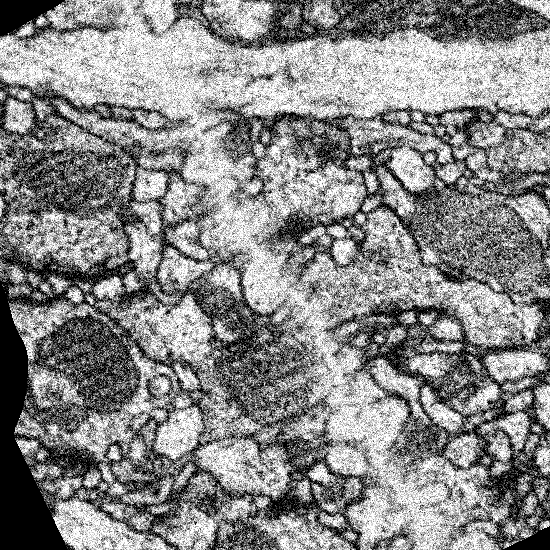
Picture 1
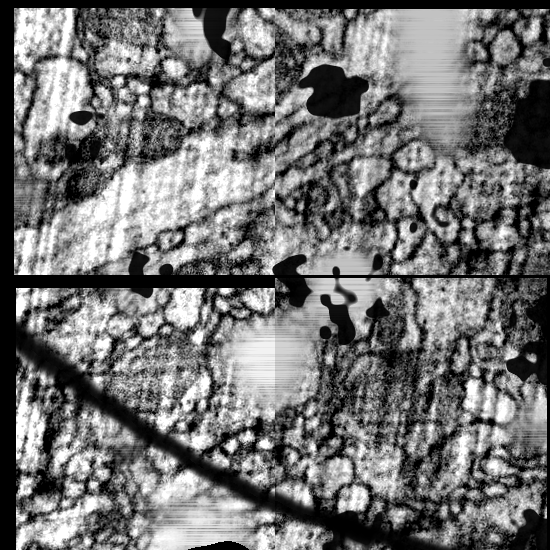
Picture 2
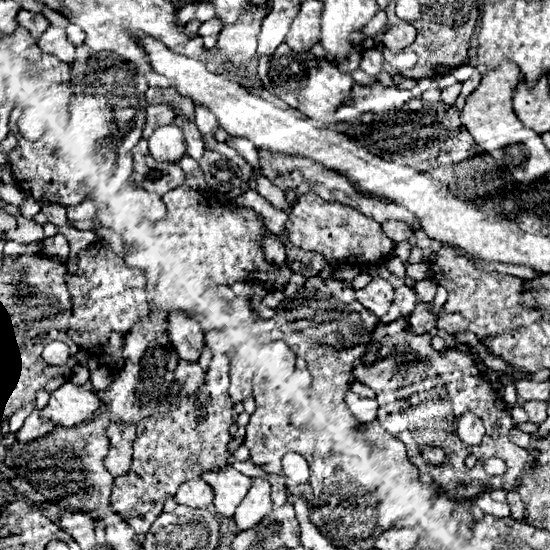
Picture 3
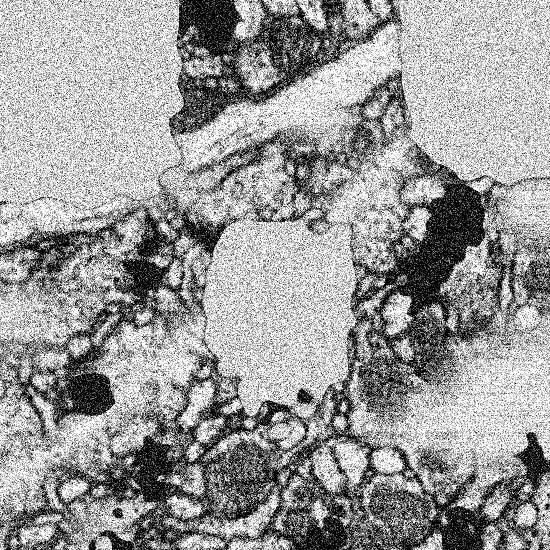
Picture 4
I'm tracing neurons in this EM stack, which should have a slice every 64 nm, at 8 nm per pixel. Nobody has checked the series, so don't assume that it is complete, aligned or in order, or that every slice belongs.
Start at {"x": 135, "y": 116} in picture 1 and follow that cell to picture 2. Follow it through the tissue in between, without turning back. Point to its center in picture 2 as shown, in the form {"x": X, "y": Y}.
{"x": 387, "y": 110}

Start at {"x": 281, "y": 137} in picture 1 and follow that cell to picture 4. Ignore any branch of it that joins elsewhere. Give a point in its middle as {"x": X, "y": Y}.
{"x": 357, "y": 220}

